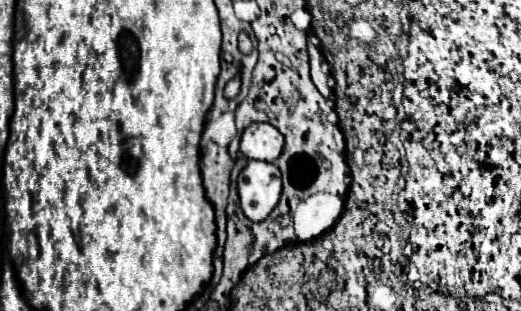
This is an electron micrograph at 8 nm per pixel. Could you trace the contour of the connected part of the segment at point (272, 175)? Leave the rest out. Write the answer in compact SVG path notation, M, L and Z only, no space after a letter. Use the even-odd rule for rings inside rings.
M249 160L237 178L239 204L251 222L265 220L281 196L281 172L275 164Z

